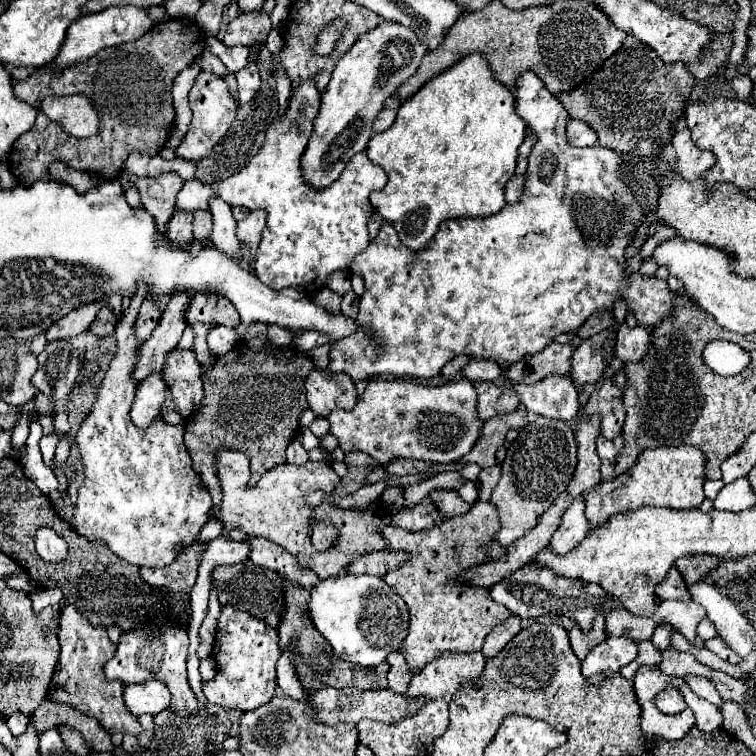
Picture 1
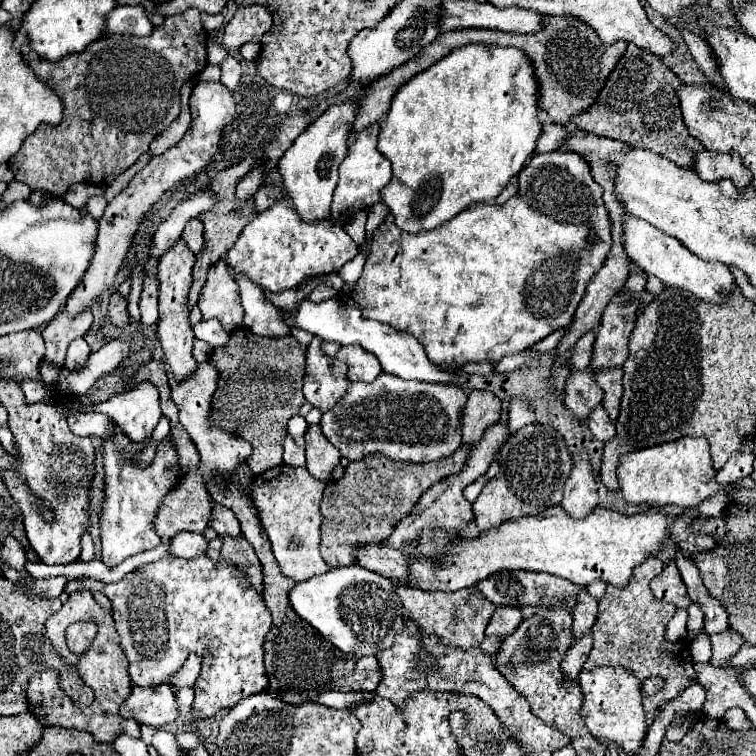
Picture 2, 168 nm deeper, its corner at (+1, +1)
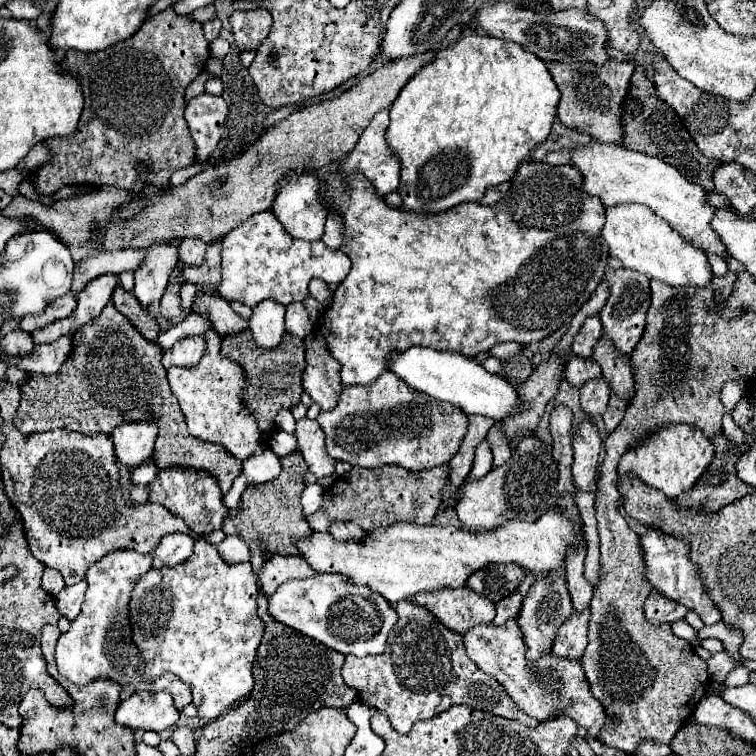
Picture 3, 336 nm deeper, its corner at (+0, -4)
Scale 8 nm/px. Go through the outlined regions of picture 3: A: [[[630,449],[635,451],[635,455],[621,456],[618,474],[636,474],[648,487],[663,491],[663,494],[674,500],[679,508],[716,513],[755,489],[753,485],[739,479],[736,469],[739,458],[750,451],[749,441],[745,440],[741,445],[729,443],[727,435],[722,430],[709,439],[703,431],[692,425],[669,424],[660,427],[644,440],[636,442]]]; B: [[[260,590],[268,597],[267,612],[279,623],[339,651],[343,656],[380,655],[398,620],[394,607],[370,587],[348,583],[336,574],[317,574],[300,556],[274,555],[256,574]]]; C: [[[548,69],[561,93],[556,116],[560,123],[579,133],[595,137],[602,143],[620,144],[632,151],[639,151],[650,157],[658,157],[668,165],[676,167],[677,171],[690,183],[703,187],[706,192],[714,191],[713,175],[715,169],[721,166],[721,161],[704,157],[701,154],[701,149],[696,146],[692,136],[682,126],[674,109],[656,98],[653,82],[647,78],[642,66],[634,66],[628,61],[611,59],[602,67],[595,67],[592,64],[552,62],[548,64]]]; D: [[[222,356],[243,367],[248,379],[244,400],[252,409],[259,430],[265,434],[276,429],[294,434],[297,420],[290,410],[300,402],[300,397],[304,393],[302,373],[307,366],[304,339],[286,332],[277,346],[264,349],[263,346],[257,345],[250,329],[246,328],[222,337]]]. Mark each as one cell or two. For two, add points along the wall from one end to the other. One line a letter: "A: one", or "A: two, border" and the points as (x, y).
A: two, border (712, 439), (714, 454), (706, 469), (696, 479), (694, 484), (684, 490), (675, 500)
B: two, border (317, 574), (285, 581), (268, 598)
C: two, border (636, 66), (630, 76), (629, 88), (622, 102), (621, 143)
D: two, border (290, 409), (284, 406), (276, 413), (274, 424), (277, 428)

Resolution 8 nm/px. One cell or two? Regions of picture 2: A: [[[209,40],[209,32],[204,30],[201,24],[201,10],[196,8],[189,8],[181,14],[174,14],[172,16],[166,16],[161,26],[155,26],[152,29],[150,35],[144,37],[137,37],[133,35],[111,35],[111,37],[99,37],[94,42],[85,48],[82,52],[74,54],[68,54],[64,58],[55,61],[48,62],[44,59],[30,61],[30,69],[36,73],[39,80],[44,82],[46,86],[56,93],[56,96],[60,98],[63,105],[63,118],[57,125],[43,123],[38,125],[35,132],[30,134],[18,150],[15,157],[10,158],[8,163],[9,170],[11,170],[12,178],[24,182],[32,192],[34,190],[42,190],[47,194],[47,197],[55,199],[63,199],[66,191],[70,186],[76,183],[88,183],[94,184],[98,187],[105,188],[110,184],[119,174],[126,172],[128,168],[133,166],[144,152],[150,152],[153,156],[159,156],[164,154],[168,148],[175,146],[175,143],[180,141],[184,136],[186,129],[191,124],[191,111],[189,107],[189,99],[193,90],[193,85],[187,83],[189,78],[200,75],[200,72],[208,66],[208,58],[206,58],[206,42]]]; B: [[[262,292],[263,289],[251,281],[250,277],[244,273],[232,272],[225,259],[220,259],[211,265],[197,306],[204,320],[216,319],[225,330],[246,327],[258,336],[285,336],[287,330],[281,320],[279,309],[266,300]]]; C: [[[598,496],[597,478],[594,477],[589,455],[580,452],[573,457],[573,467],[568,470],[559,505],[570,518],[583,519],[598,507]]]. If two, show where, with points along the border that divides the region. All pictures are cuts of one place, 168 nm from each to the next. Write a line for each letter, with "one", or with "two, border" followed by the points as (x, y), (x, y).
A: two, border (186, 83), (179, 90), (179, 114), (149, 144), (149, 150)
B: two, border (234, 273), (233, 277), (238, 286), (240, 303), (243, 310), (243, 326)
C: one

